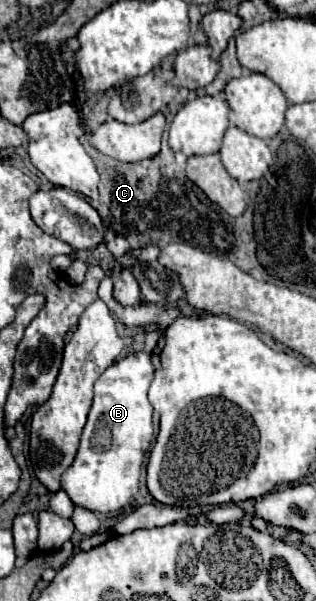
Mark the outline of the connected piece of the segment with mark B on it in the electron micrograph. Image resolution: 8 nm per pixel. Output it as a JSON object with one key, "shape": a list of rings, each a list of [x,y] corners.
{"shape":[[[139,351],[113,363],[95,381],[95,399],[81,435],[77,457],[61,475],[61,489],[75,505],[107,515],[129,505],[137,493],[143,455],[153,439],[153,407],[147,399],[147,389],[153,378],[151,357]]]}

